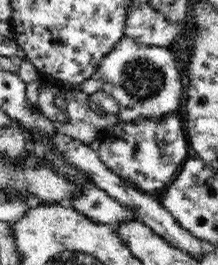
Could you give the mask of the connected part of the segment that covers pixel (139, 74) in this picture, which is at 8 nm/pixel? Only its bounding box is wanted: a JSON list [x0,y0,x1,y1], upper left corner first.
[94,39,182,123]

